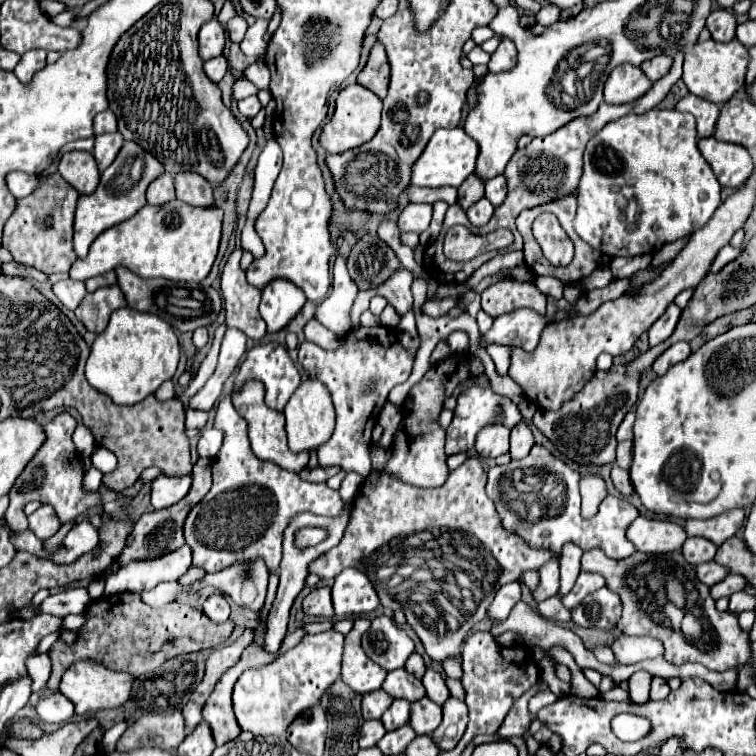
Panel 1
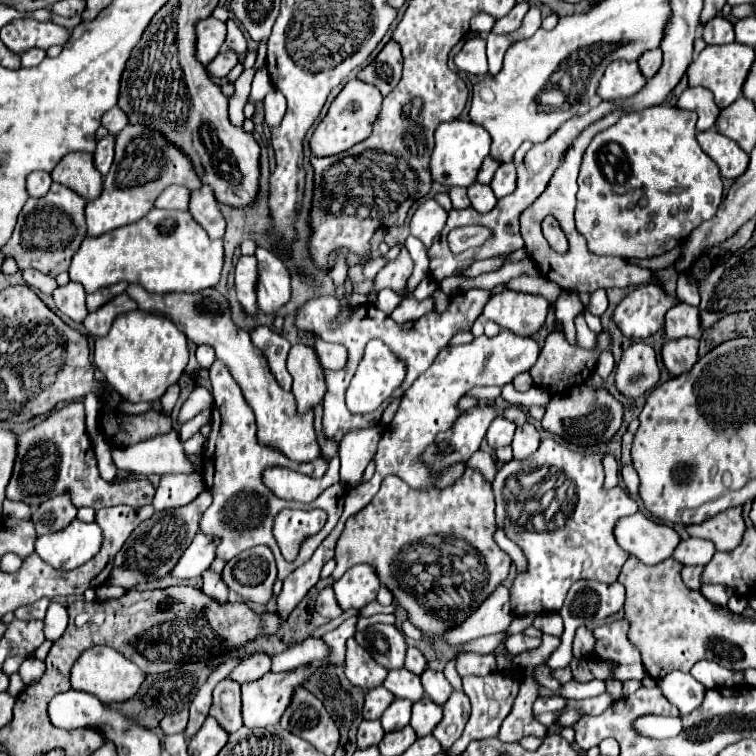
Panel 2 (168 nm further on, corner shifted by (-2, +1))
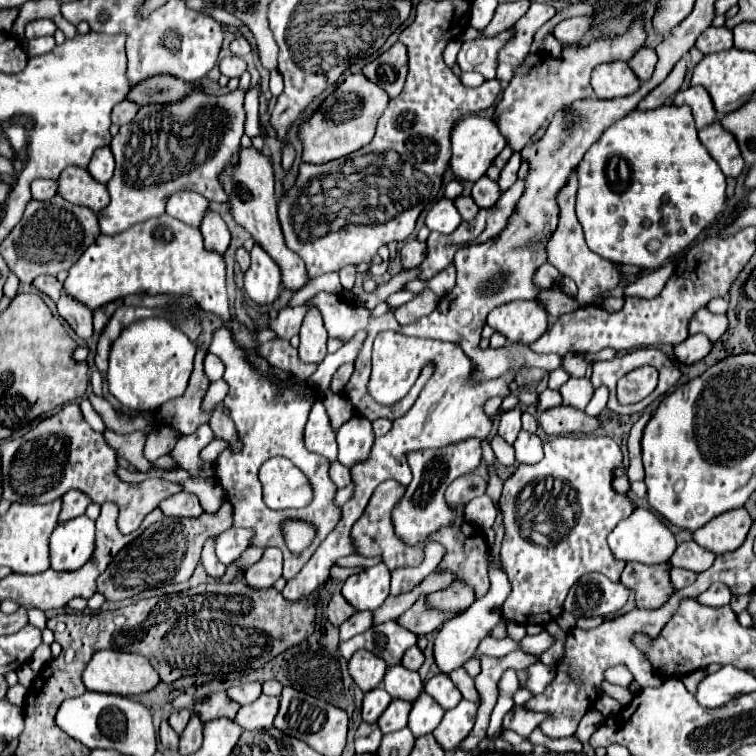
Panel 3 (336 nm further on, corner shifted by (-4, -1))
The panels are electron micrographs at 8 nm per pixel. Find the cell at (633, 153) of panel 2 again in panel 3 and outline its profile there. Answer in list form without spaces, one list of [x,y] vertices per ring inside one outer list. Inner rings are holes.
[[[671,104],[671,106],[659,106],[655,110],[635,110],[635,112],[627,114],[623,120],[617,120],[587,150],[587,154],[583,156],[583,160],[581,160],[581,164],[577,168],[577,178],[579,178],[579,190],[577,190],[575,212],[577,212],[577,218],[579,218],[581,226],[583,226],[587,246],[595,254],[599,254],[601,258],[605,258],[605,260],[611,260],[611,262],[617,262],[617,264],[639,266],[643,270],[661,268],[661,264],[665,264],[669,258],[673,258],[675,254],[687,250],[701,236],[701,232],[709,224],[713,224],[715,218],[725,210],[725,176],[723,176],[721,168],[715,164],[715,160],[709,156],[709,152],[703,148],[703,144],[699,142],[697,128],[695,128],[693,116],[691,116],[691,108],[687,108],[687,106],[673,106]]]

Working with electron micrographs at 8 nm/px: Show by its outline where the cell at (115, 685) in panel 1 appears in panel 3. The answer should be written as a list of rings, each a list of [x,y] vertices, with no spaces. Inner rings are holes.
[[[99,650],[91,662],[87,664],[83,672],[83,684],[87,690],[99,690],[99,692],[109,692],[109,694],[121,694],[121,696],[137,696],[143,692],[149,692],[161,682],[157,670],[151,666],[149,658],[139,656],[139,654],[127,654],[127,652],[117,652],[117,650]]]

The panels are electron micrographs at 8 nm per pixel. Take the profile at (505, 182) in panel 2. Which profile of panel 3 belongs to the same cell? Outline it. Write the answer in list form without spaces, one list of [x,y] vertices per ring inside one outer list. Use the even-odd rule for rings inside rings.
[[[515,152],[511,156],[511,160],[505,164],[505,168],[501,170],[501,176],[497,180],[499,186],[501,186],[501,192],[509,190],[517,182],[517,170],[519,170],[519,166],[521,166],[521,156],[519,156],[519,152]]]

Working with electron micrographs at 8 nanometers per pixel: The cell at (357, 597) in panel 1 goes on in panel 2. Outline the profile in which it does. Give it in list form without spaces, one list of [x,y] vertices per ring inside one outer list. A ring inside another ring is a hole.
[[[357,564],[333,584],[333,590],[341,610],[359,610],[377,598],[379,578],[369,564]]]

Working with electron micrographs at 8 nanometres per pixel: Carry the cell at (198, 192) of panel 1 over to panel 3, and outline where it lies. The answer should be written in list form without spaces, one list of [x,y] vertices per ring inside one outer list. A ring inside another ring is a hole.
[[[207,212],[207,216],[203,218],[201,224],[201,234],[205,238],[205,248],[217,254],[225,254],[225,250],[229,248],[231,242],[231,234],[227,230],[227,224],[223,222],[223,218],[215,212]]]

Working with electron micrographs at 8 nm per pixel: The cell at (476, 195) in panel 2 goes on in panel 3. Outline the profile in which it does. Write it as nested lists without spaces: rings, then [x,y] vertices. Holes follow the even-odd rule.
[[[481,176],[475,182],[471,196],[479,208],[491,208],[491,204],[495,204],[499,200],[501,190],[499,190],[499,184],[495,180],[491,180],[489,176]]]

